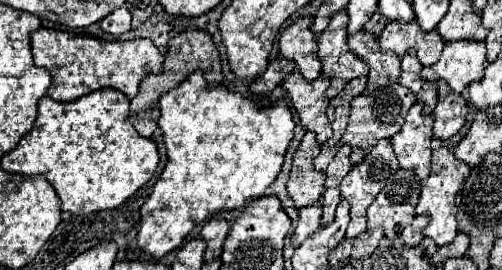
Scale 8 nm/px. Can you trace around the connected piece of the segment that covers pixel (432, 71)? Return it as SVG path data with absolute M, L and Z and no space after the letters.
M476 40L446 42L436 64L422 68L422 78L428 82L446 80L452 92L462 92L468 84L482 80L486 64L486 44Z

